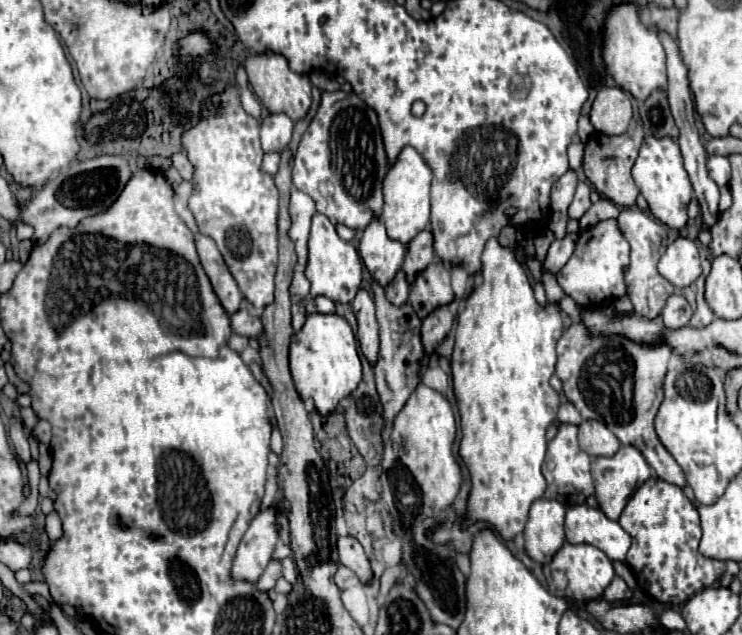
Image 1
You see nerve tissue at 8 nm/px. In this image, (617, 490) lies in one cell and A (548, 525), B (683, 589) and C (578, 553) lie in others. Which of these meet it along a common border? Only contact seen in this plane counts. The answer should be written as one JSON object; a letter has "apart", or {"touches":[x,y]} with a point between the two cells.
{"A":"apart","B":{"touches":[631,495]},"C":"apart"}

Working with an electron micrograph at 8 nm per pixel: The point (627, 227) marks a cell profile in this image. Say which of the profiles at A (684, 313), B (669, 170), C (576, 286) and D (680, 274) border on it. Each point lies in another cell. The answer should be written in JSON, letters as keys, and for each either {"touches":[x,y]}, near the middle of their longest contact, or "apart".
{"A":{"touches":[665,301]},"B":{"touches":[659,221]},"C":{"touches":[629,253]},"D":{"touches":[660,273]}}

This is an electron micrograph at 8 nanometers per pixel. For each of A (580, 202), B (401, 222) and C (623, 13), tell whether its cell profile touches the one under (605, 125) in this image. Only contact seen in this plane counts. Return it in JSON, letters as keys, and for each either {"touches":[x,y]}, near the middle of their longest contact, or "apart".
{"A":"apart","B":"apart","C":{"touches":[626,91]}}

